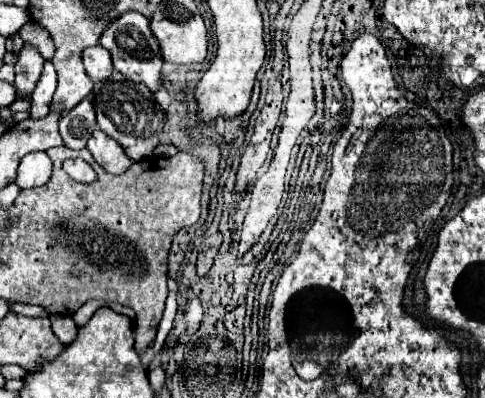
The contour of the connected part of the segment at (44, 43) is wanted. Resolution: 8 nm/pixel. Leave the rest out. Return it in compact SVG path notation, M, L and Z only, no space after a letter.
M28 22L20 29L19 34L25 43L38 47L40 55L46 61L52 59L52 55L55 53L55 46L52 43L52 37L48 35L48 31L44 31L36 23Z

